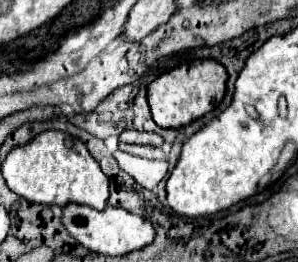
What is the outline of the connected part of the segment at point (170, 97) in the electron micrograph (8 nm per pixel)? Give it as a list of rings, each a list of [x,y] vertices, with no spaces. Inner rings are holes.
[[[199,58],[191,62],[181,62],[171,70],[161,72],[147,86],[147,100],[153,114],[153,120],[161,128],[181,128],[189,122],[201,118],[205,112],[211,112],[225,96],[227,72],[217,60]]]

